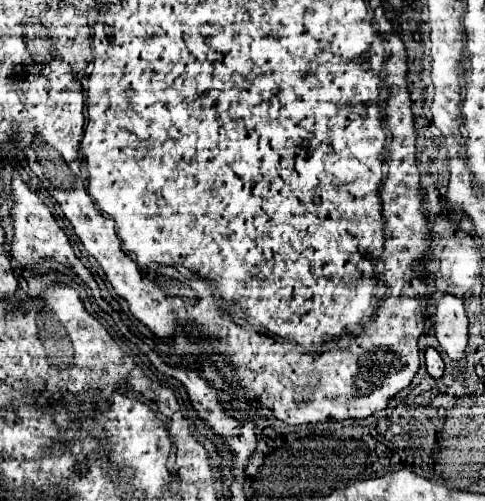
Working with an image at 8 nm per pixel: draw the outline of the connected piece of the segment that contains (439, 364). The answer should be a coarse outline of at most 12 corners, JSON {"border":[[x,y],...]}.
{"border":[[427,348],[427,372],[439,380],[445,364],[435,348]]}

